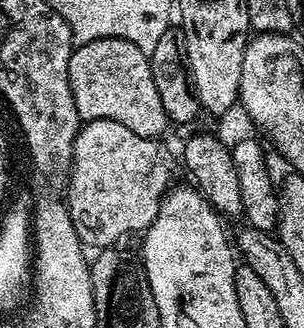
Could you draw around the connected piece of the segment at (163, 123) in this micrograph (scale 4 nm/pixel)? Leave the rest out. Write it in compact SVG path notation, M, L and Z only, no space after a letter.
M120 37L98 38L94 42L76 44L70 54L70 90L74 98L74 106L78 106L81 121L113 120L122 122L126 130L134 130L134 134L142 134L142 138L160 138L170 128L166 110L162 106L162 98L158 98L158 86L154 86L152 61L149 53L142 51L134 42Z

